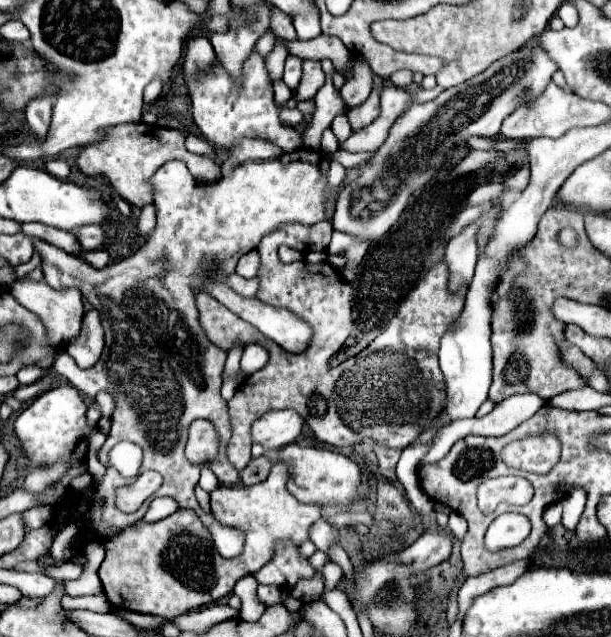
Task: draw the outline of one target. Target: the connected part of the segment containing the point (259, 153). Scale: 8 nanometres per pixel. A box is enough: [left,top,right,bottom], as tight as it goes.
[221,140,283,177]

